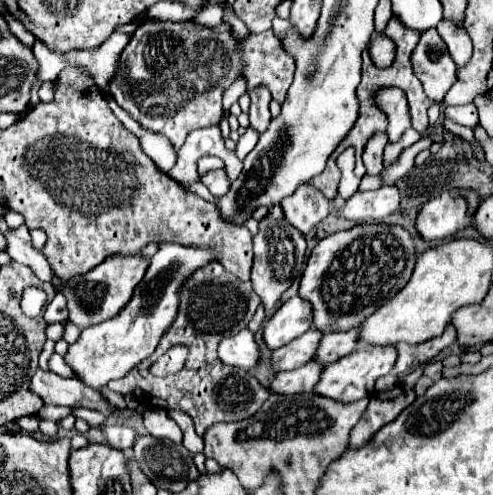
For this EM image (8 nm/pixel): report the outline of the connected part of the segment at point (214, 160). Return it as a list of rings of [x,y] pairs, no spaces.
[[[204,156],[198,159],[198,171],[200,171],[200,175],[210,171],[210,169],[219,169],[223,166],[223,161],[215,156]]]

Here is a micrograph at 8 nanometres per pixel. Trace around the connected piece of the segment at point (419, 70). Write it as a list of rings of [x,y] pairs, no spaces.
[[[436,29],[422,33],[420,43],[412,53],[412,67],[424,87],[424,93],[434,101],[442,101],[450,85],[456,81],[458,67]]]

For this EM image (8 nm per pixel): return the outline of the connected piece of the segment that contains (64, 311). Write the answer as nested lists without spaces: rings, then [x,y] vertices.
[[[57,293],[44,311],[46,322],[64,322],[68,319],[67,299]]]

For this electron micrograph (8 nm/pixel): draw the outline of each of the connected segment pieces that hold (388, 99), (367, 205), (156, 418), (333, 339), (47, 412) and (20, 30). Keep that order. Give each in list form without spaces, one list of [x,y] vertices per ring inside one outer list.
[[[380,87],[374,93],[374,103],[386,113],[388,117],[388,141],[396,143],[400,141],[402,133],[410,127],[410,113],[406,95],[398,87]]]
[[[396,185],[358,191],[340,207],[340,215],[348,221],[378,221],[400,207],[400,197],[402,195]]]
[[[146,409],[144,413],[144,427],[154,437],[166,437],[174,443],[182,443],[182,431],[180,427],[166,417],[166,411],[162,409]]]
[[[358,327],[346,331],[346,333],[326,333],[320,341],[316,359],[322,365],[330,365],[334,361],[338,361],[340,357],[352,353],[358,345]]]
[[[44,405],[38,412],[38,416],[43,419],[53,420],[58,422],[60,419],[72,414],[70,407],[61,407],[53,405]]]
[[[11,14],[4,15],[12,34],[29,48],[33,48],[35,37],[23,26],[23,24]]]

